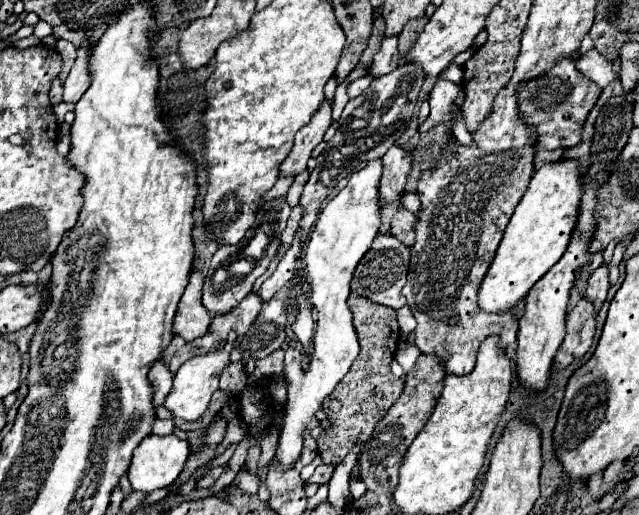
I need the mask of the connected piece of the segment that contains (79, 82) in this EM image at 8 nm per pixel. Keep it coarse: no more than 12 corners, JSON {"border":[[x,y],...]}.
{"border":[[88,39],[64,81],[64,103],[76,103],[90,83]]}

